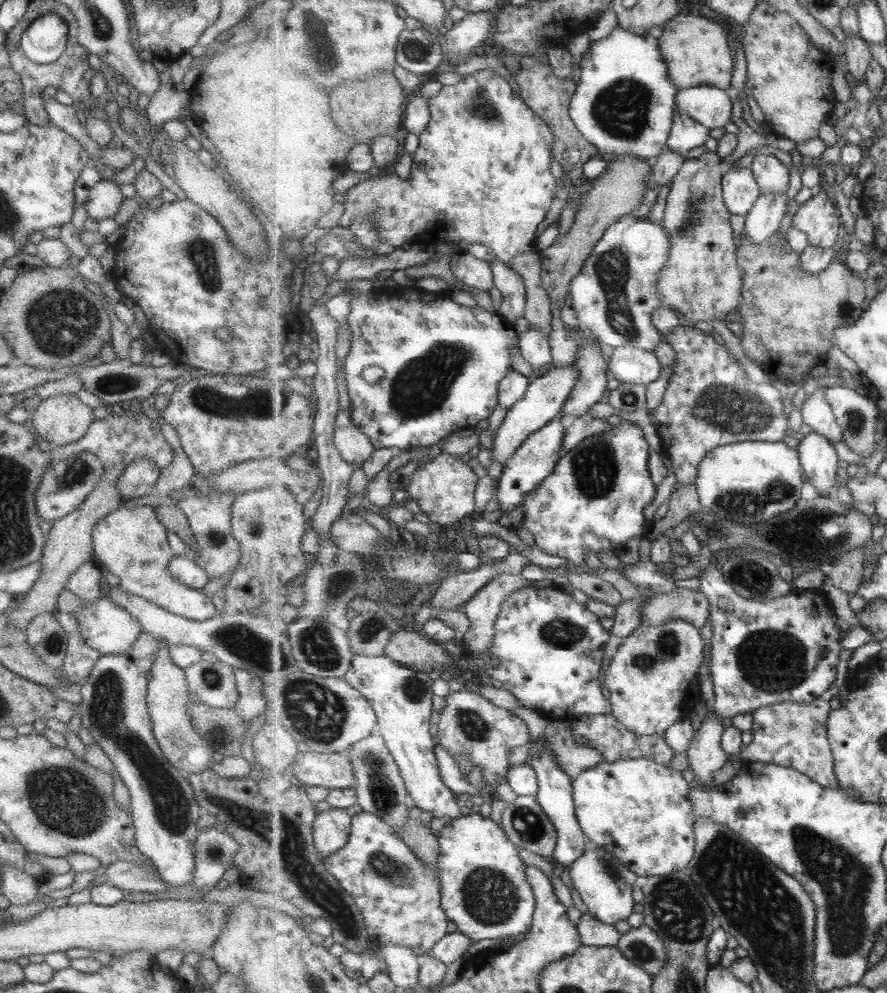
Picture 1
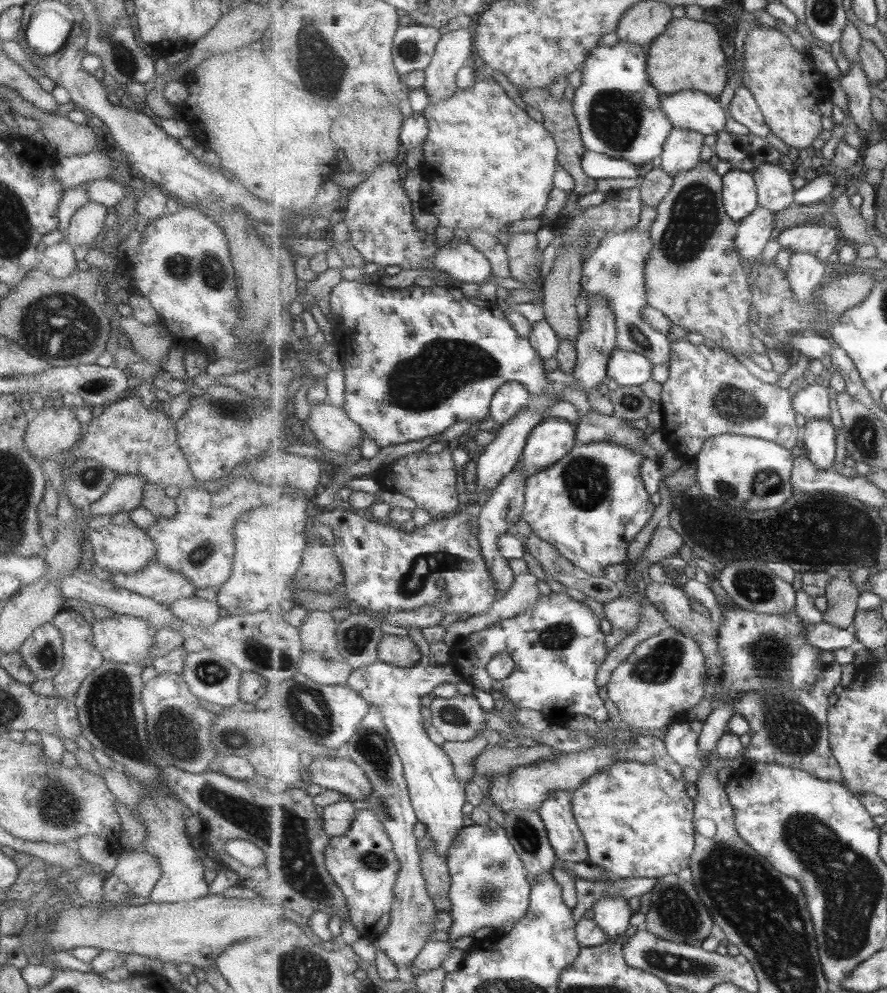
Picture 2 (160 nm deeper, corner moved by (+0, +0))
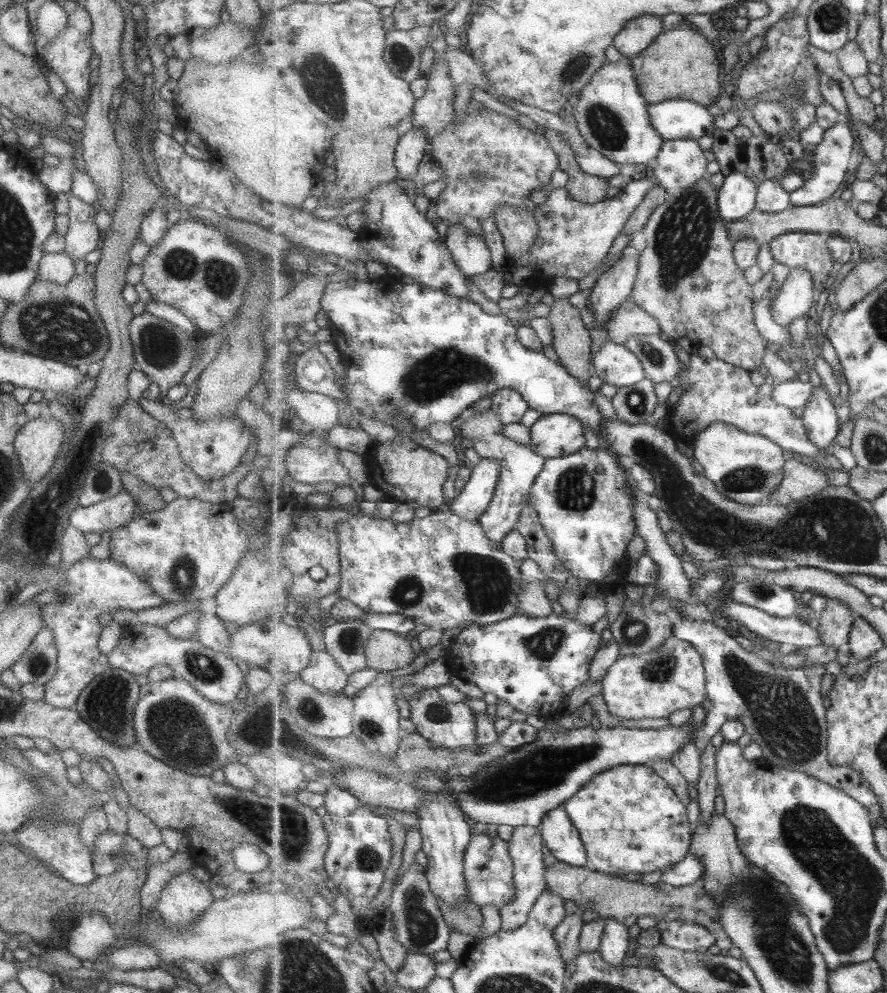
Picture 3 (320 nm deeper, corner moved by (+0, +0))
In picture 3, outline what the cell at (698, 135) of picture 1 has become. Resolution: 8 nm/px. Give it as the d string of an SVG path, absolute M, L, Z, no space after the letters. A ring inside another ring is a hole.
M667 140L656 160L656 181L669 192L691 188L708 176L709 160L697 140Z

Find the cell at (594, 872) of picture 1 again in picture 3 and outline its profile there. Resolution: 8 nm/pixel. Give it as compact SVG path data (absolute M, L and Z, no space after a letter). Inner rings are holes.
M613 916L606 918L608 920L600 952L603 960L614 966L622 966L623 960L632 952L629 949L633 940L629 938L629 930Z

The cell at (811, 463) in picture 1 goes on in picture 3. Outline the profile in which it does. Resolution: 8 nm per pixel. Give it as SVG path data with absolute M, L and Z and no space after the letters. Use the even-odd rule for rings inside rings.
M825 386L815 389L813 398L803 409L802 419L810 433L810 439L827 452L831 450L831 442L835 442L840 431L837 408L831 402L829 390Z

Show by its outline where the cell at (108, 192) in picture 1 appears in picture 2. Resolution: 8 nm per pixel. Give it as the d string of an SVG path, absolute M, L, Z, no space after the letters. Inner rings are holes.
M92 200L87 201L70 217L67 226L67 242L72 248L79 245L89 245L94 239L98 239L105 229L103 220L109 214L107 206L103 206Z

